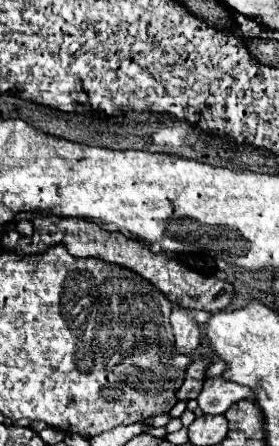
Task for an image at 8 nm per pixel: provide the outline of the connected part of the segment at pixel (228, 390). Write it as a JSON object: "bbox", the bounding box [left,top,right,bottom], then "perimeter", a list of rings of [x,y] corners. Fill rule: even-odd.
{"bbox":[197,378,253,414],"perimeter":[[[207,378],[203,382],[203,390],[197,396],[197,404],[205,414],[223,414],[235,402],[243,398],[253,398],[253,392],[247,386],[239,386],[233,382],[219,378]]]}

